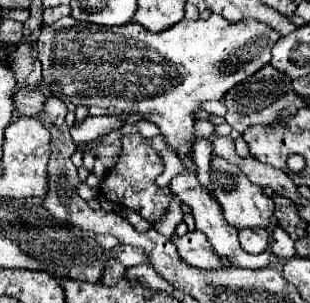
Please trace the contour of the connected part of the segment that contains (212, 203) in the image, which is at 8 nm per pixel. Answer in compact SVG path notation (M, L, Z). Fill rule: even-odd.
M63 16L41 28L37 48L39 62L43 64L43 84L49 88L51 96L57 96L63 102L89 108L91 98L109 98L107 90L133 92L133 98L137 100L131 104L131 110L159 128L167 146L175 150L183 166L183 172L169 182L171 194L191 208L197 230L207 234L219 256L229 258L237 268L257 270L269 264L270 252L252 255L241 250L238 229L225 220L223 208L215 196L199 184L197 166L191 156L197 120L193 114L201 110L203 102L223 100L227 90L267 66L275 40L279 40L279 34L257 20L231 24L225 18L183 18L163 32L149 32L135 22L107 28L101 24L79 22L73 16Z

